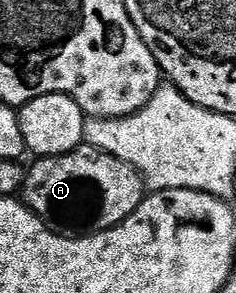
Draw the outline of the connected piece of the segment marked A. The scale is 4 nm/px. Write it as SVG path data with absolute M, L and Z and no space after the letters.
M83 146L72 150L68 154L63 156L44 156L33 161L34 165L29 165L26 177L22 183L22 190L20 193L20 199L27 208L31 208L34 213L43 218L48 218L48 223L55 232L61 232L64 236L71 238L76 236L95 236L100 234L104 230L108 230L112 226L120 226L120 222L124 222L124 218L128 218L137 208L142 205L144 197L147 195L148 189L145 184L142 183L142 175L140 175L135 168L128 167L124 162L117 160L115 156L110 156L107 152L101 152L99 148L91 148L89 146Z

